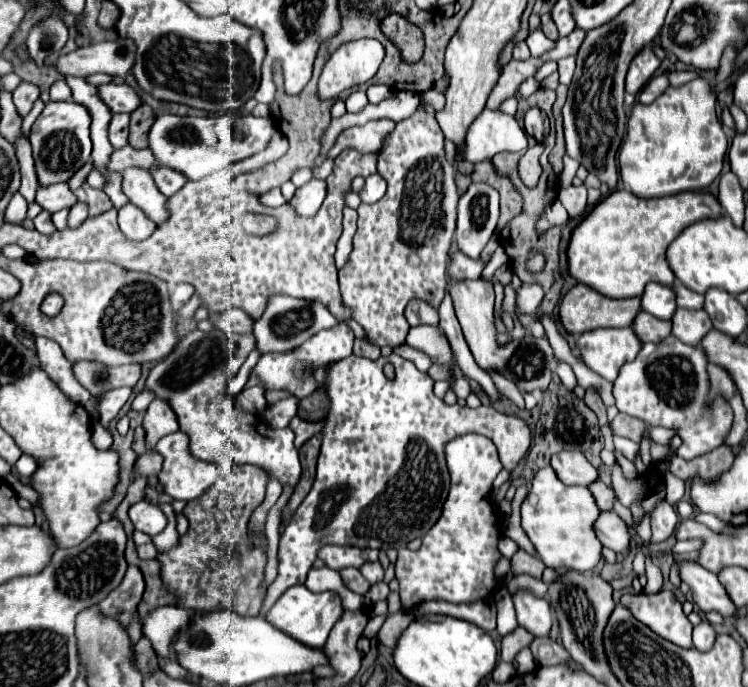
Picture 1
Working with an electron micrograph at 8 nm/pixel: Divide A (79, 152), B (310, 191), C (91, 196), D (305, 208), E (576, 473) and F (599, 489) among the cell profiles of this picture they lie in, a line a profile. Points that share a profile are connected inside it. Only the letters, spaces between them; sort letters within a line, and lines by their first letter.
A
B D
C
E
F

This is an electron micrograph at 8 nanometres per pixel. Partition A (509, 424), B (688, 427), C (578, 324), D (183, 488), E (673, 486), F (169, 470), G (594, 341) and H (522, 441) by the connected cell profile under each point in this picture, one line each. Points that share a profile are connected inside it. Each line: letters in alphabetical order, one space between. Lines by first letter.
A H
B
C
D F
E
G

